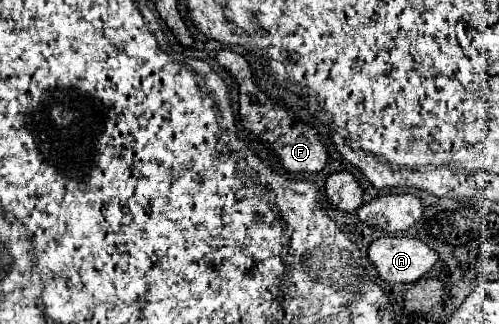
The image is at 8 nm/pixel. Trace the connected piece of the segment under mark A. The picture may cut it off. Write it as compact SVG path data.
M379 237L367 251L379 277L387 283L413 283L437 261L437 253L419 239Z

